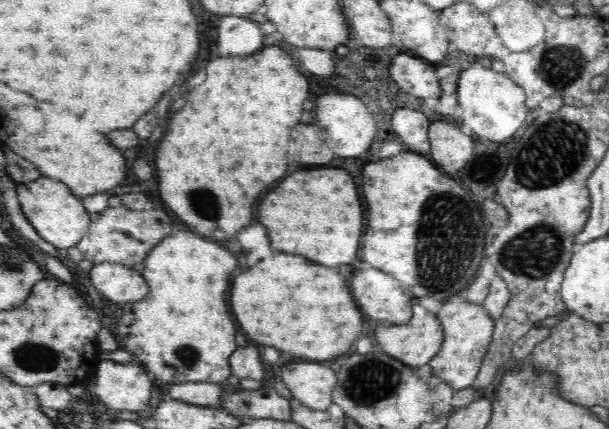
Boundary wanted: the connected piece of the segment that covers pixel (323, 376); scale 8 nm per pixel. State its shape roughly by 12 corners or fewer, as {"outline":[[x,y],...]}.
{"outline":[[321,364],[281,367],[281,380],[305,407],[327,411],[337,376]]}

